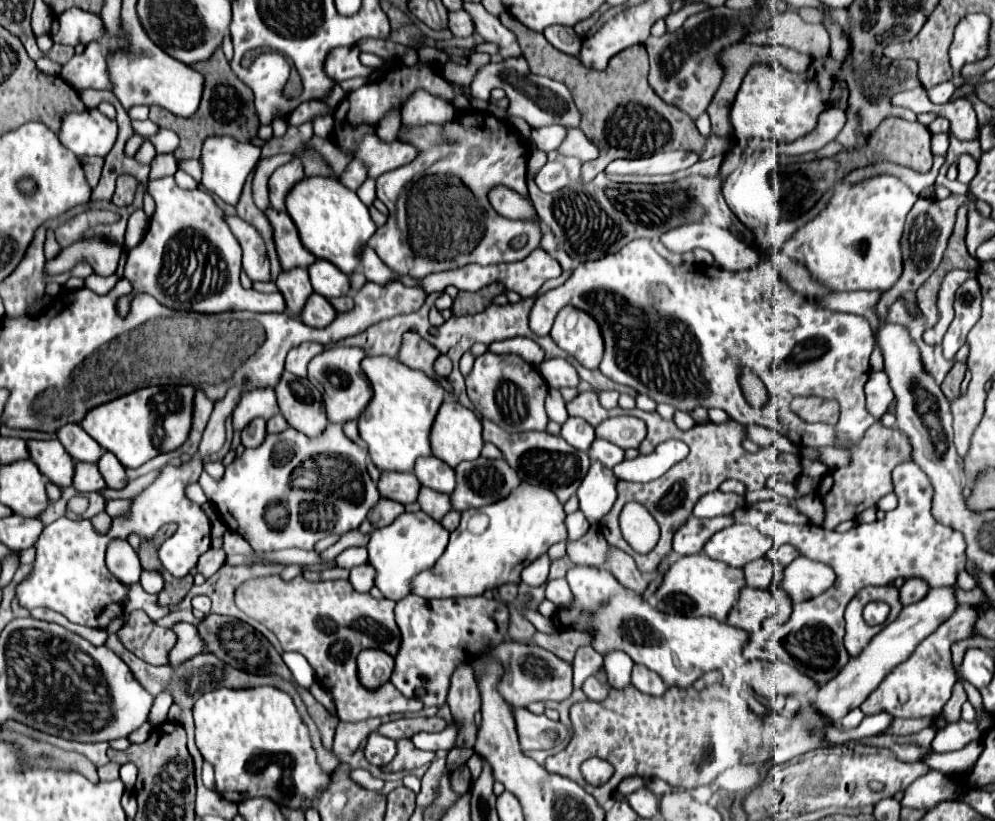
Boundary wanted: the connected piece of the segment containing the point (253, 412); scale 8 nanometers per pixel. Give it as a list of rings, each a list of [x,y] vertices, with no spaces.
[[[257,387],[257,389],[249,391],[247,395],[243,395],[241,403],[237,405],[237,409],[233,413],[233,427],[235,427],[235,431],[239,431],[251,419],[255,419],[255,417],[271,419],[275,413],[279,413],[275,389],[271,389],[271,387]]]

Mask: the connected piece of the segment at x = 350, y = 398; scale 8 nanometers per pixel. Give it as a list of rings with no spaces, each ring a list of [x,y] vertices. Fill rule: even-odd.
[[[331,347],[325,349],[321,355],[311,359],[309,365],[309,381],[323,391],[327,417],[331,423],[343,425],[347,421],[357,421],[359,415],[365,411],[367,403],[373,399],[373,387],[367,379],[367,375],[361,371],[361,361],[367,357],[367,353],[359,347]]]

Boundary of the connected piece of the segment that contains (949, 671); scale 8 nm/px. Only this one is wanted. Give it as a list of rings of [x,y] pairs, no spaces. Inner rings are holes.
[[[959,605],[957,611],[935,631],[931,633],[913,655],[893,667],[887,677],[877,685],[877,689],[859,705],[865,715],[877,715],[879,711],[887,711],[894,718],[938,717],[942,713],[943,705],[951,697],[951,687],[957,682],[956,673],[951,656],[951,645],[955,641],[967,639],[973,635],[975,623],[975,609],[971,605]]]

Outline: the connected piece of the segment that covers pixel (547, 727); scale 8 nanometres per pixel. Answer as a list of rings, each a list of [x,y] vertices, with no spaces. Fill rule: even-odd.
[[[513,709],[517,721],[517,735],[523,751],[553,749],[563,741],[569,741],[575,733],[561,721],[551,721],[545,715],[533,715],[527,709]]]

